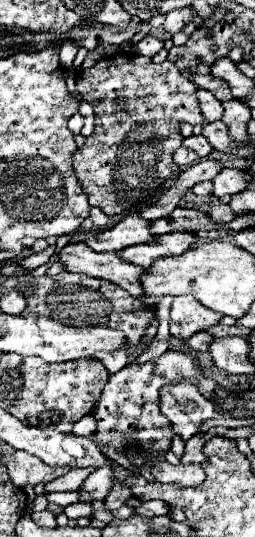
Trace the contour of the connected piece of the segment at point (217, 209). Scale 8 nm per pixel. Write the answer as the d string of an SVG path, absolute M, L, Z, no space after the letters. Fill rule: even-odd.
M214 200L214 202L210 204L208 216L210 216L216 224L228 224L230 220L234 220L234 218L236 218L236 216L232 214L230 206L228 206L226 202L222 202L222 200Z

